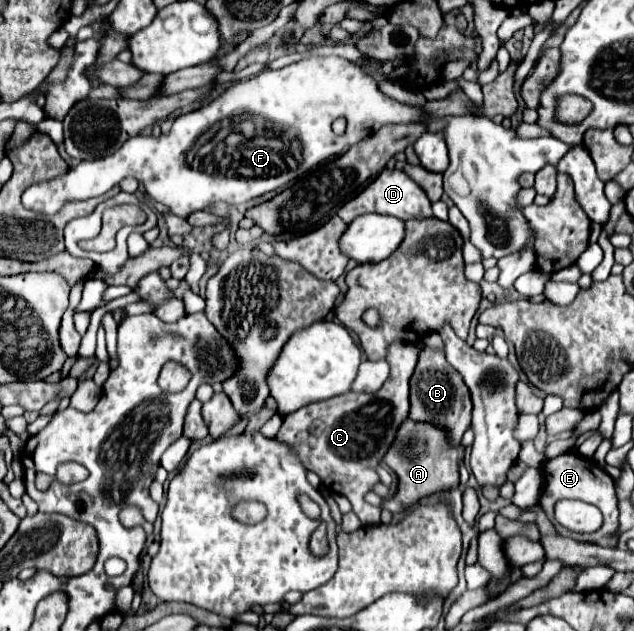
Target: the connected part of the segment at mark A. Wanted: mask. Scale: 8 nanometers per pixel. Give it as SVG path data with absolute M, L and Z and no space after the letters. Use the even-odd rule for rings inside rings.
M404 419L400 429L396 431L396 437L394 437L394 443L390 445L390 449L386 451L384 455L384 463L398 475L398 491L392 499L384 501L382 503L382 509L388 509L388 511L404 511L408 505L416 503L418 499L434 493L434 491L442 491L442 489L450 489L450 487L456 487L458 485L458 469L460 469L460 463L464 459L464 447L446 447L446 435L442 435L442 431L438 431L438 427L430 427L430 423L414 423L412 419Z

